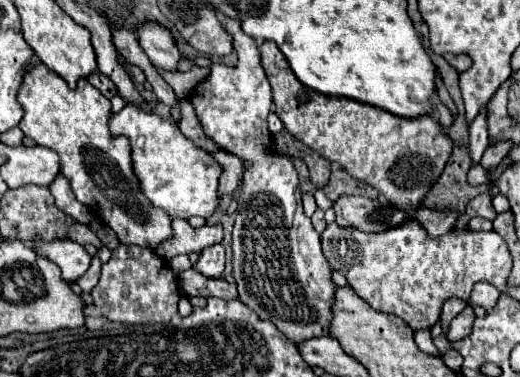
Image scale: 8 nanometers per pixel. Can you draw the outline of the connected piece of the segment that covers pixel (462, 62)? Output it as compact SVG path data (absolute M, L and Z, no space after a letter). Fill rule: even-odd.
M445 55L445 59L447 59L457 71L467 71L467 67L471 67L471 59L467 59L467 55Z

